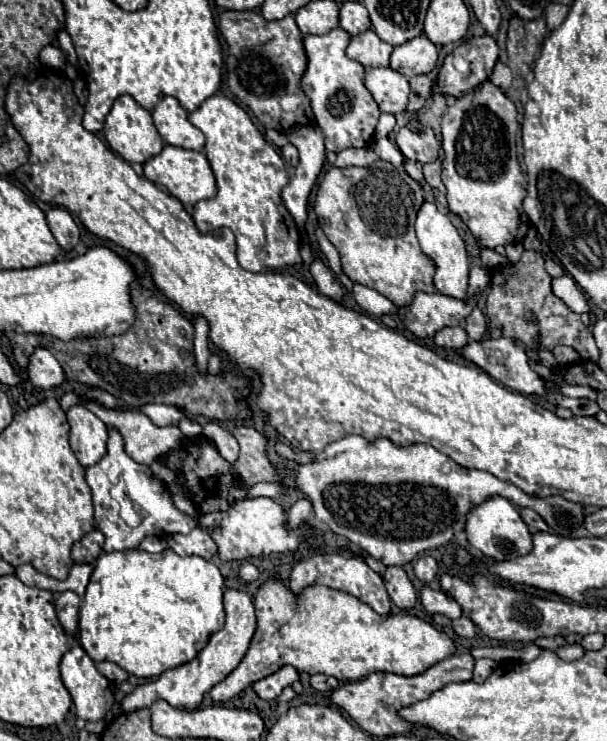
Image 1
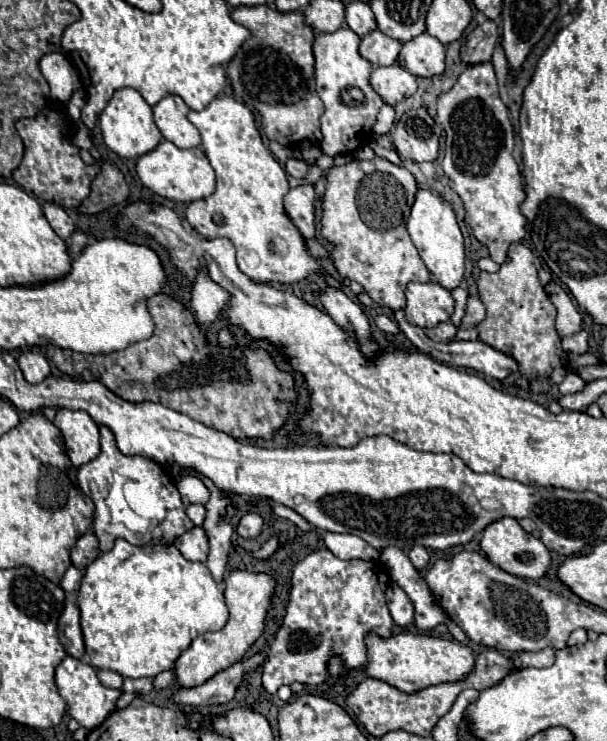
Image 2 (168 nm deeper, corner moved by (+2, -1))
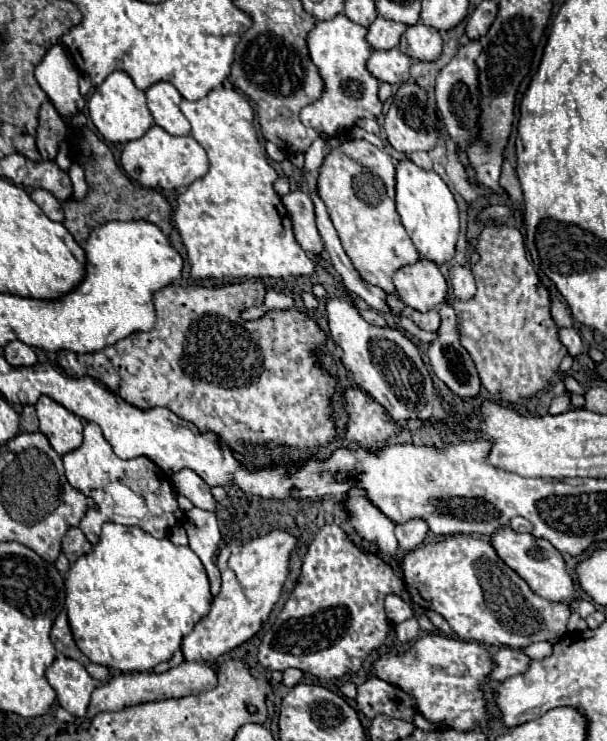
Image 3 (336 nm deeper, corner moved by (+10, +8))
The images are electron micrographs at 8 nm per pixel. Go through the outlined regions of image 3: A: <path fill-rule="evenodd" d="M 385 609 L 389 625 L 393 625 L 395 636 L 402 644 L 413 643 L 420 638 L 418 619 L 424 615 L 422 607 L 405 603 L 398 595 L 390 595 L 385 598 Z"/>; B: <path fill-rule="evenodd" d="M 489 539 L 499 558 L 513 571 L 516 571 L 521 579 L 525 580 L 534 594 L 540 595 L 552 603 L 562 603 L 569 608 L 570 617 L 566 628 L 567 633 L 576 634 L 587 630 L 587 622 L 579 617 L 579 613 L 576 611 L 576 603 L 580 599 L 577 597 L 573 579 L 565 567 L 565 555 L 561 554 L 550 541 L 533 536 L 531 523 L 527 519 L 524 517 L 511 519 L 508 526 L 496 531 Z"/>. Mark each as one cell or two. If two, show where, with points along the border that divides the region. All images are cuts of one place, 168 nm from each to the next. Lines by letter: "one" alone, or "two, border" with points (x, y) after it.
A: two, border (412, 604), (415, 612), (414, 616), (393, 625)
B: two, border (508, 525), (517, 532), (528, 532), (531, 534)

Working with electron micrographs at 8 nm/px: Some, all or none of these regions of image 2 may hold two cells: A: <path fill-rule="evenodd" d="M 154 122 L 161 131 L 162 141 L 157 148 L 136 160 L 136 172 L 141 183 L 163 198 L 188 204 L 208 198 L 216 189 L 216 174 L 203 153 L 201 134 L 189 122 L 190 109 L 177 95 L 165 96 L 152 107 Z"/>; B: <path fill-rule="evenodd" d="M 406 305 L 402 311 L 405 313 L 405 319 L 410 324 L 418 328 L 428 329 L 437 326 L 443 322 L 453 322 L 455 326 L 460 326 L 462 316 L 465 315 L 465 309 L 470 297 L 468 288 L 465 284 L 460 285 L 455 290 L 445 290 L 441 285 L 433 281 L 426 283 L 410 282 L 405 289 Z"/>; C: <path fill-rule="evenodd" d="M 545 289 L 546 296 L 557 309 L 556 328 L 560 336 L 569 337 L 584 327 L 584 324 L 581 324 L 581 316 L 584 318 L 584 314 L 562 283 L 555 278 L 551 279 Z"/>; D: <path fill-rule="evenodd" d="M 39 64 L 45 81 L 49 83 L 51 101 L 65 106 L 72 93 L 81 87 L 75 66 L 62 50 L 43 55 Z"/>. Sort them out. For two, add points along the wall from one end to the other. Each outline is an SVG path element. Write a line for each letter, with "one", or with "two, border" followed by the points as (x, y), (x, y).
A: two, border (162, 139), (168, 139), (177, 146), (184, 148), (199, 146)
B: two, border (451, 291), (454, 307), (450, 320)
C: one
D: one

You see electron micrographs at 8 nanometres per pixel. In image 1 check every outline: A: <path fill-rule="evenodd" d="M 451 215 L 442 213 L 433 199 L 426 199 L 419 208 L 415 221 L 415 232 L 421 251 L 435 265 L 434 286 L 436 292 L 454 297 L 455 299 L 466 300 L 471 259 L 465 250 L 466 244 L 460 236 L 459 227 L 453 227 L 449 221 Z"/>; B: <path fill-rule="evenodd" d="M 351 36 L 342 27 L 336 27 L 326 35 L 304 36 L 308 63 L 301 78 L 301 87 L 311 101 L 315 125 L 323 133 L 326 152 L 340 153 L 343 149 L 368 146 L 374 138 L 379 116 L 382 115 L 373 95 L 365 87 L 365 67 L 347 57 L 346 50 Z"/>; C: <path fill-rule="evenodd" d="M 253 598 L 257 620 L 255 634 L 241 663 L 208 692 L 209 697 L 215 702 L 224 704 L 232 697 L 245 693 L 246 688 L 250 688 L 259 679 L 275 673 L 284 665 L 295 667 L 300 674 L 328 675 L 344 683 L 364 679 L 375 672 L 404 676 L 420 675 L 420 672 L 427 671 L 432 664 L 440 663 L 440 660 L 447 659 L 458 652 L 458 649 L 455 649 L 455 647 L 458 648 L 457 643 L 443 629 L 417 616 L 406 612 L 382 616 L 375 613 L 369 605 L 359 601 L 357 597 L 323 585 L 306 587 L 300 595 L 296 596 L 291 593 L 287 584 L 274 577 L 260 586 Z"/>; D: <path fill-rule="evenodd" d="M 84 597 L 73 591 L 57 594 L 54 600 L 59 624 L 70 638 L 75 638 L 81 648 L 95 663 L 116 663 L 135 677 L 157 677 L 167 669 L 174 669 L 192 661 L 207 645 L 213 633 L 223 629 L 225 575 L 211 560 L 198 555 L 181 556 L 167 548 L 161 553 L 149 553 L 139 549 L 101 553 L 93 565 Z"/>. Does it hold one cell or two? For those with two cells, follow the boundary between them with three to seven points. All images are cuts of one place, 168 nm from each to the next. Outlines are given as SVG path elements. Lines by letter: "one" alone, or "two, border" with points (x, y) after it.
A: one
B: one
C: one
D: two, border (82, 598), (78, 611), (76, 637)

